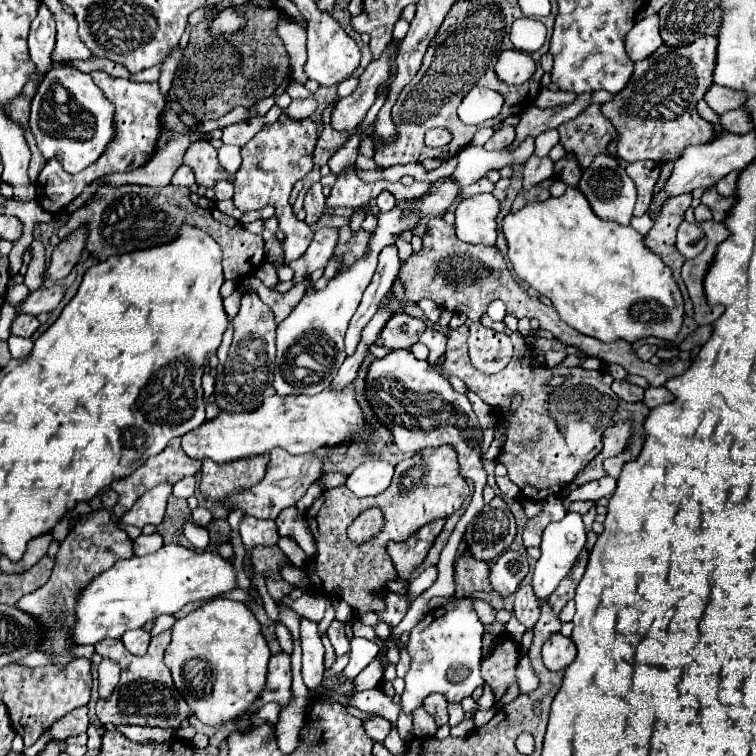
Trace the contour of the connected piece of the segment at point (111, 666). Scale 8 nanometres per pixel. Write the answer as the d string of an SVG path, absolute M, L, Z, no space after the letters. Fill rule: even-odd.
M104 658L98 666L98 692L100 698L108 698L120 680L120 666L114 660Z

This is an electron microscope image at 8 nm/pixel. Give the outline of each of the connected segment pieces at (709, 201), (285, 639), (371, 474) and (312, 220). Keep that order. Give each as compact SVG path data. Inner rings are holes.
M708 188L700 200L702 200L702 204L706 204L706 206L712 210L712 218L714 218L716 222L724 222L726 216L728 216L728 212L730 212L730 208L732 208L734 202L736 202L734 198L722 198L722 196L716 192L716 188Z
M276 622L275 633L282 651L291 655L293 652L293 640L287 627L281 622Z
M368 460L348 476L346 488L350 488L356 496L376 496L388 488L392 474L392 464L382 460Z
M314 184L306 192L306 198L304 198L304 210L306 210L306 220L304 222L312 228L320 220L324 208L326 208L326 198L322 194L322 184Z

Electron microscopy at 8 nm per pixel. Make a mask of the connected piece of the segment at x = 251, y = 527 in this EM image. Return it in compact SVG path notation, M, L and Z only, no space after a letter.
M244 516L240 522L240 536L246 548L254 546L274 546L280 536L276 530L274 520L258 520L252 516Z

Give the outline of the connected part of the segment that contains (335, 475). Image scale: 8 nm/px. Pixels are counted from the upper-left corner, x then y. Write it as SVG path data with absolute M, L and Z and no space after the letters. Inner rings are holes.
M339 472L325 473L320 480L315 483L322 485L322 487L327 490L331 488L336 488L345 485L347 475Z

